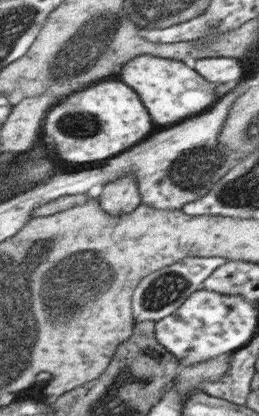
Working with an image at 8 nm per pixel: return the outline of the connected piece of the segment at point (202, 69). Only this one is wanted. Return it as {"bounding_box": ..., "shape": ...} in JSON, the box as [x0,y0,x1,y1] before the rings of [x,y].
{"bounding_box":[194,57,242,87],"shape":[[[228,57],[198,59],[198,61],[194,61],[194,71],[198,75],[202,75],[206,81],[210,81],[214,87],[242,77],[238,59],[228,59]]]}

